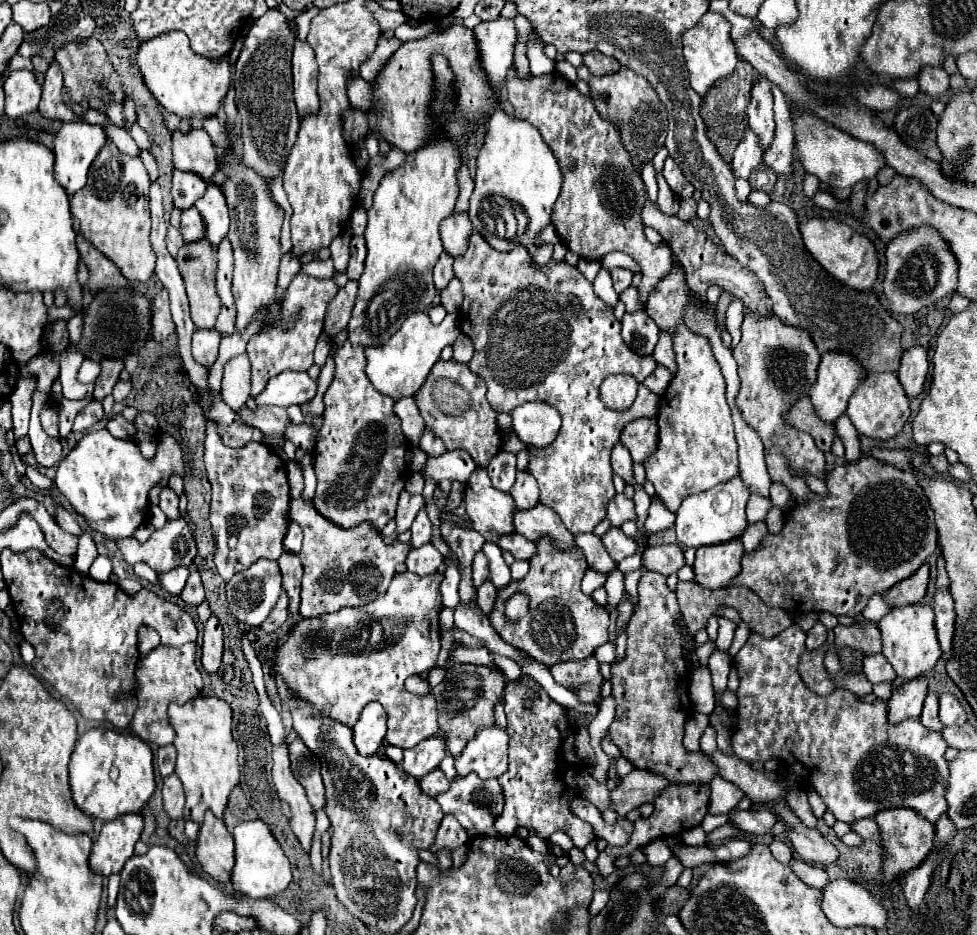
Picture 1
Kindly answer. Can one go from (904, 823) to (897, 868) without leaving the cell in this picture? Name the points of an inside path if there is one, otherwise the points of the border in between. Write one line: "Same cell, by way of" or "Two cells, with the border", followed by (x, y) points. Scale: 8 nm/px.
Same cell, by way of (893, 844)

